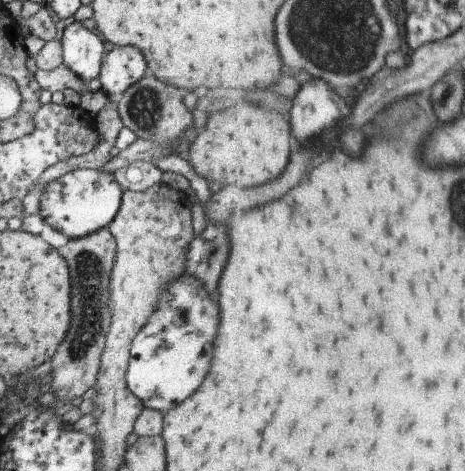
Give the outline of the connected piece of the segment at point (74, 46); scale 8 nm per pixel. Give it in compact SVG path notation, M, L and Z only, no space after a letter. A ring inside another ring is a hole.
M81 21L60 27L62 64L79 76L83 83L98 77L102 55L107 48L99 35L91 33Z

